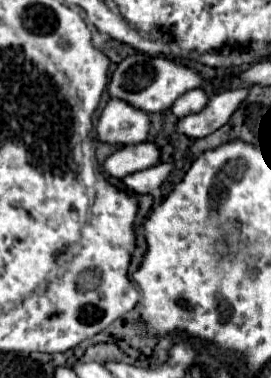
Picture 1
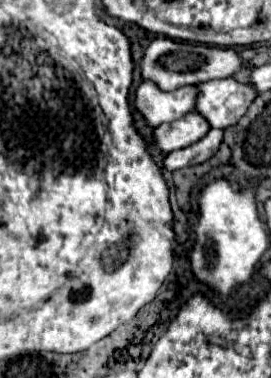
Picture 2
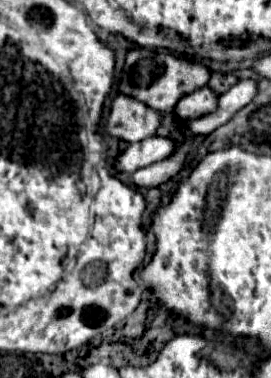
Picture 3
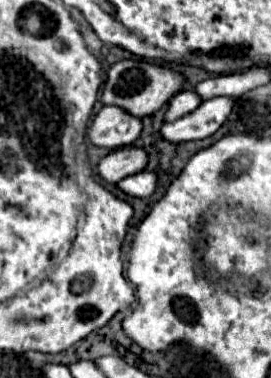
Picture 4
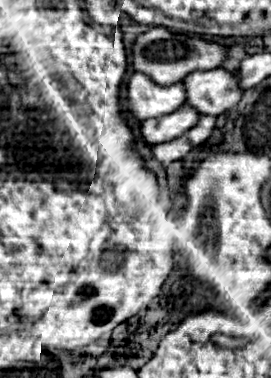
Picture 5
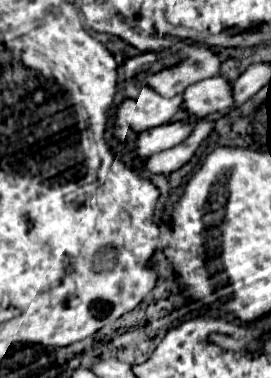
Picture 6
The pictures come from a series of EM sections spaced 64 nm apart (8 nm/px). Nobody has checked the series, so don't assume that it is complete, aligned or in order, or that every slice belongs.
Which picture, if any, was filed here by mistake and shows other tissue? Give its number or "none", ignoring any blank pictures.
none

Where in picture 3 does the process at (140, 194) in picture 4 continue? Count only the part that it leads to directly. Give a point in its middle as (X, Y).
(151, 177)

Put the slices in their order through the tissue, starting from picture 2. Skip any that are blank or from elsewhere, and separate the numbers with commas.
2, 5, 6, 3, 1, 4

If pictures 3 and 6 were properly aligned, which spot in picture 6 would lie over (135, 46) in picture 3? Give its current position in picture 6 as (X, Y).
(131, 54)

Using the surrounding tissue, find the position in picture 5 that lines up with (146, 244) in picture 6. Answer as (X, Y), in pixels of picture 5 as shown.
(148, 248)

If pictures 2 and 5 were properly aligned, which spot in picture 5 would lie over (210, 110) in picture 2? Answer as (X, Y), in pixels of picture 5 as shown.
(209, 97)

